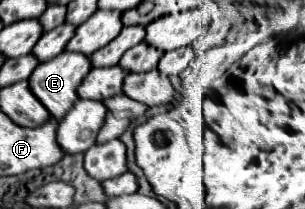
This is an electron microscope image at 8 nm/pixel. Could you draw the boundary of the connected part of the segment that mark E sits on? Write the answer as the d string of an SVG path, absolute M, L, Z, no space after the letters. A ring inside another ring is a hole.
M60 53L56 55L54 59L50 61L44 61L40 63L40 67L36 67L32 71L32 75L28 77L28 83L30 83L30 91L38 97L38 101L52 113L52 117L56 117L56 121L60 121L70 109L72 109L72 103L78 101L78 85L80 81L84 79L84 75L90 71L90 59L86 55L80 55L80 53Z

